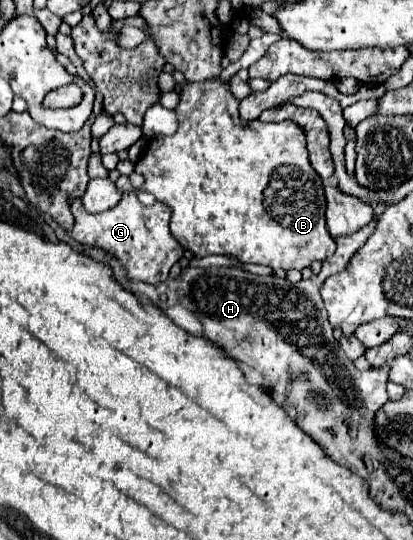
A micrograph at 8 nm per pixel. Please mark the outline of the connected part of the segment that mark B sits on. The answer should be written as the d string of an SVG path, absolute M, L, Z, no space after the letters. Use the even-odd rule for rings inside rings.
M216 79L202 81L202 83L186 83L186 87L180 93L180 105L174 111L178 113L178 119L180 119L178 131L170 137L164 137L164 135L154 137L150 141L150 147L148 147L146 155L136 163L136 171L140 175L144 175L144 179L146 179L142 189L152 193L158 201L166 203L172 209L170 231L184 249L192 251L196 259L202 259L206 255L232 255L242 263L260 263L260 265L268 265L272 269L284 269L284 271L288 271L288 269L302 271L304 267L310 267L312 261L316 261L316 259L324 261L326 257L330 257L336 251L336 243L328 235L328 229L326 229L326 219L324 219L326 199L324 199L322 181L320 181L318 173L308 163L306 137L304 137L304 131L296 123L292 123L292 121L264 123L258 121L258 119L254 119L250 123L244 123L238 115L238 101L228 91L228 85L220 83Z

